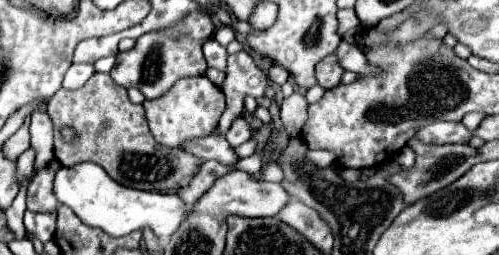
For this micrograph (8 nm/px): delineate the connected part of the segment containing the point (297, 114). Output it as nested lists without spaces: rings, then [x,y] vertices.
[[[294,92],[290,98],[284,98],[280,106],[280,118],[288,134],[296,136],[300,132],[302,124],[306,122],[306,110],[308,110],[308,102],[302,92]]]

